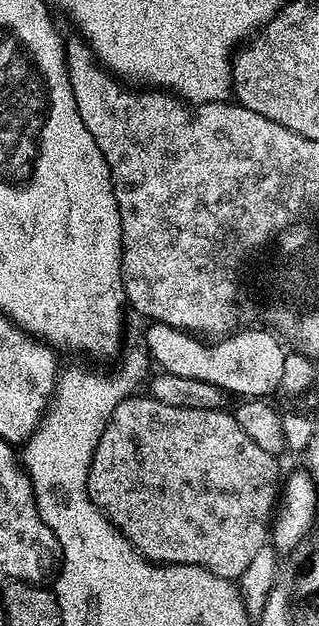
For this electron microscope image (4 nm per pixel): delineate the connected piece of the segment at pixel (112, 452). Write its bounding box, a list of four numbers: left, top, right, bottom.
[89,397,283,580]

